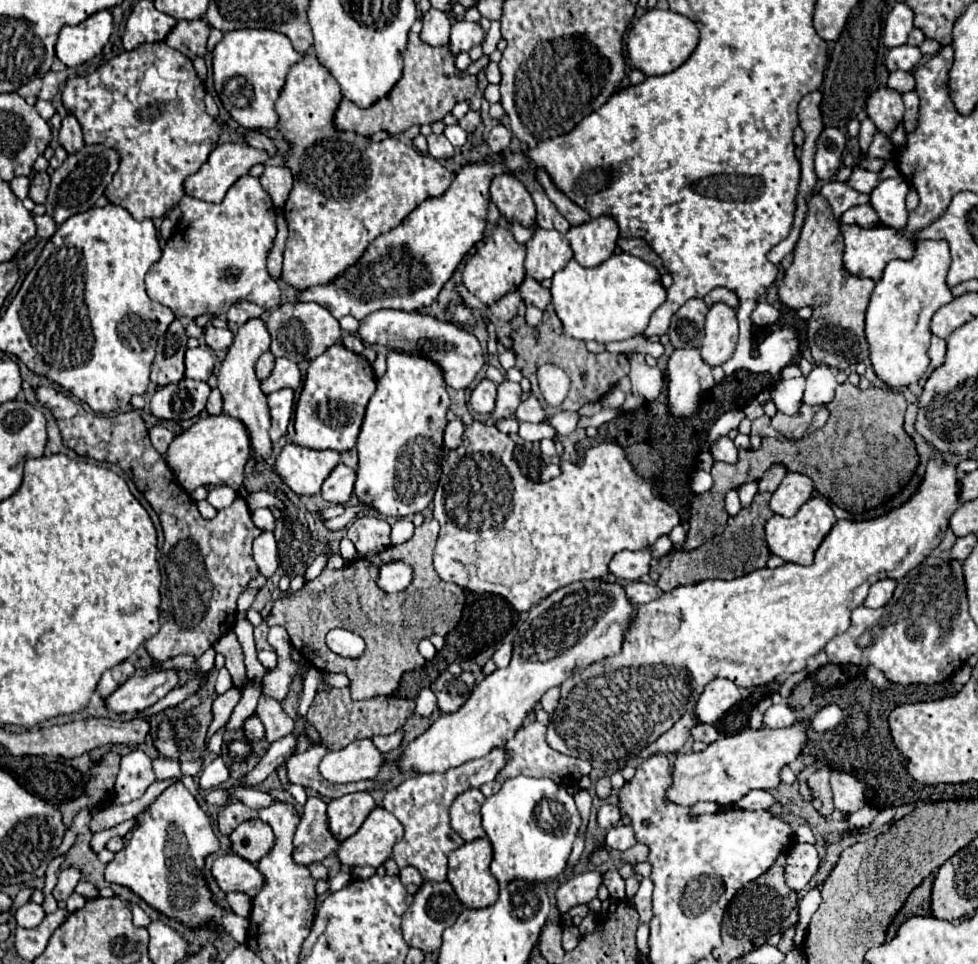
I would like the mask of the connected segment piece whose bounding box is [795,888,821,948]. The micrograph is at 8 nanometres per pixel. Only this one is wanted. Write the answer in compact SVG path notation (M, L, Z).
M811 888L801 900L799 900L799 922L797 922L797 934L795 934L795 944L797 948L803 946L807 926L811 920L811 914L819 908L821 904L821 888Z

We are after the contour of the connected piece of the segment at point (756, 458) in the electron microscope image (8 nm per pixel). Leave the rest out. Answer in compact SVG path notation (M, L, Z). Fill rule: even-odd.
M845 382L837 386L835 400L827 404L827 408L831 412L827 426L807 434L805 438L799 440L763 438L763 444L757 452L741 450L737 464L715 462L711 468L715 484L709 492L693 498L687 540L681 550L685 552L695 550L709 538L721 534L729 518L723 502L727 490L739 488L743 482L749 480L759 480L763 472L773 464L785 464L789 472L809 476L815 488L825 498L829 498L833 504L849 512L873 510L887 498L903 490L903 486L913 478L919 466L915 442L903 430L903 414L905 414L903 394L891 388L871 386L867 390L861 390L859 400L859 388Z

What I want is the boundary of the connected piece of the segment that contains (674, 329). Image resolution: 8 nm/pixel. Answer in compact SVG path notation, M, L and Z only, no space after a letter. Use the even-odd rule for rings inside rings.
M703 300L685 302L673 316L669 336L673 348L699 348L703 342L703 326L709 308Z

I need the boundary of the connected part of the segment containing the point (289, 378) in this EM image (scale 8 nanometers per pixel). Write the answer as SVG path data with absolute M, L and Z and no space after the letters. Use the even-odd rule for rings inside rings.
M277 358L273 372L269 374L269 378L265 378L265 382L261 382L261 390L265 394L271 394L281 388L295 390L299 384L301 384L301 374L297 364L287 358Z

